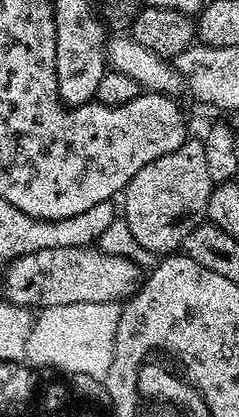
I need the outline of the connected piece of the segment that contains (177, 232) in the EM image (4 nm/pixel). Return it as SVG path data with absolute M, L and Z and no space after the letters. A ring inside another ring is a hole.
M190 137L179 148L167 152L167 156L159 156L159 160L151 160L131 176L125 185L125 214L123 221L131 230L131 236L151 256L168 256L178 253L184 247L187 236L199 225L202 225L207 212L207 200L214 188L211 172L207 172L207 152L204 141L200 137Z

